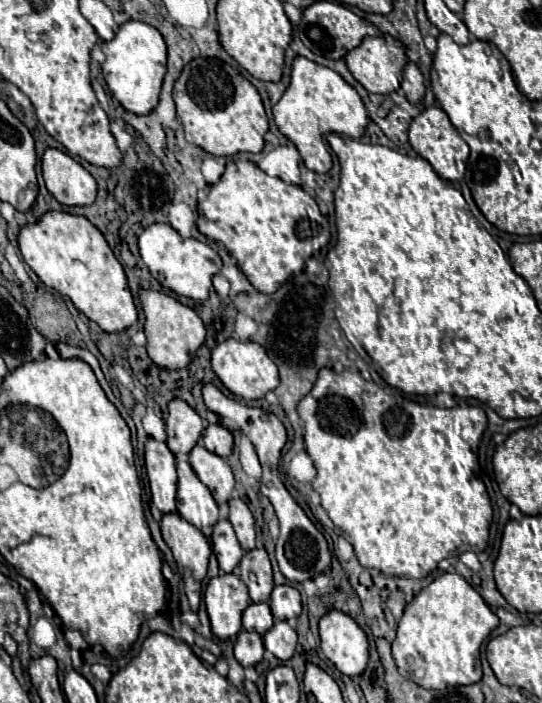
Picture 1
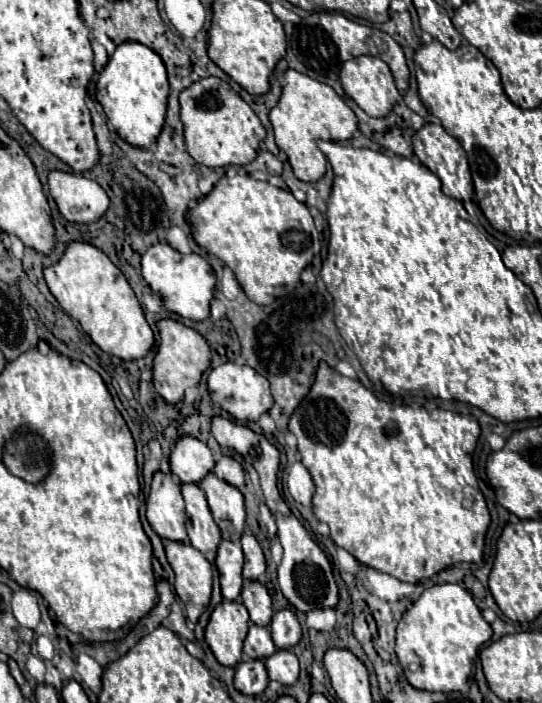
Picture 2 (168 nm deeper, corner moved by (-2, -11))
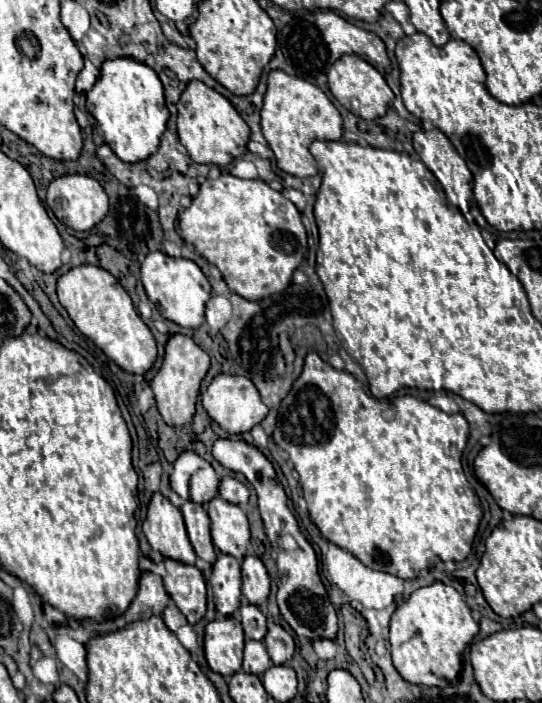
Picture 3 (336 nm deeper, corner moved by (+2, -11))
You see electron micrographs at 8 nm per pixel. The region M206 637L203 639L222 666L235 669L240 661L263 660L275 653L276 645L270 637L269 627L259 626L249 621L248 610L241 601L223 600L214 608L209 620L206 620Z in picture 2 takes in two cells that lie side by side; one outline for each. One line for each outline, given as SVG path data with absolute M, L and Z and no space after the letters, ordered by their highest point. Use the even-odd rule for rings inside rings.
M223 600L206 620L203 639L222 666L235 669L243 657L243 642L249 632L248 610L241 601Z
M249 623L249 632L243 642L243 657L246 660L263 660L275 653L276 645L270 637L269 627Z

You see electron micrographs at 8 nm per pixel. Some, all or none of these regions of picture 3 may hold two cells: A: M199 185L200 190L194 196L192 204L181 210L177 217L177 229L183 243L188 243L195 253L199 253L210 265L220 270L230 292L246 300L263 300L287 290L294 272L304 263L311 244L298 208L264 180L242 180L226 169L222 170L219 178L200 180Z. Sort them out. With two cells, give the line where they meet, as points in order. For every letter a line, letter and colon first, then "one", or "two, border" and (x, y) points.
A: one

